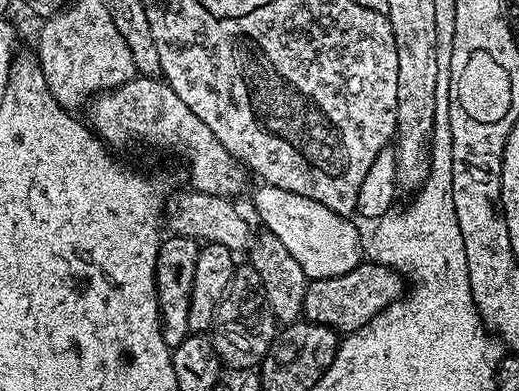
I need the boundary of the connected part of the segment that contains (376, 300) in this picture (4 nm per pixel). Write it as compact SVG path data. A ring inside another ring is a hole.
M371 261L360 262L341 277L312 278L303 297L303 312L310 322L330 327L336 333L350 333L361 329L380 310L396 300L398 276L388 267L379 267Z

